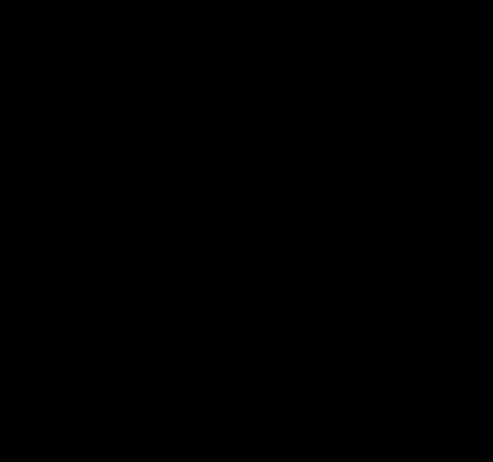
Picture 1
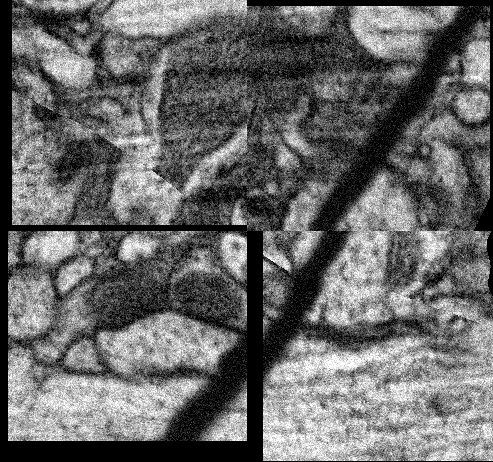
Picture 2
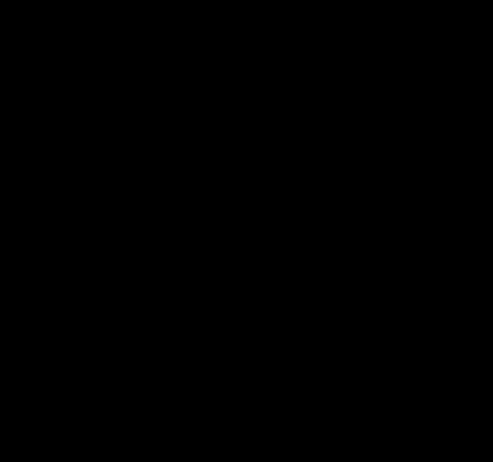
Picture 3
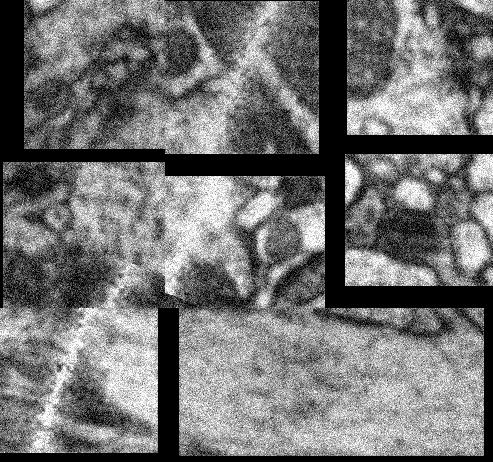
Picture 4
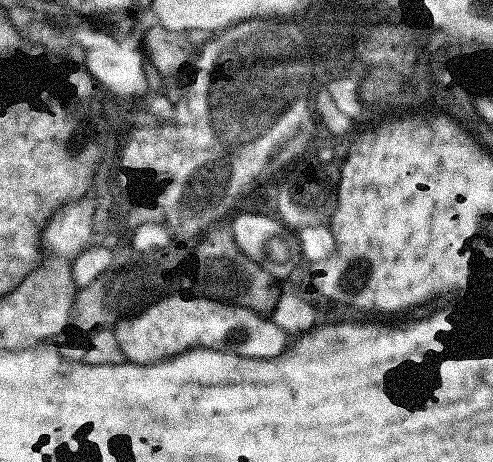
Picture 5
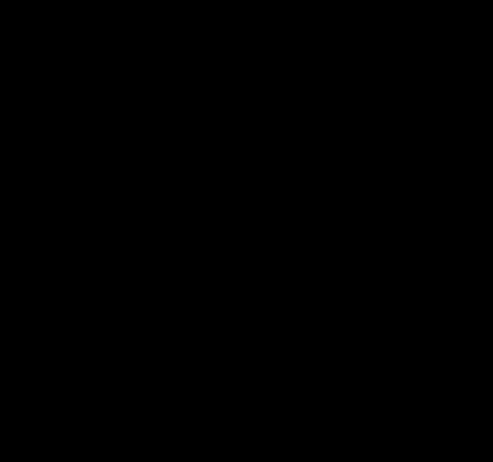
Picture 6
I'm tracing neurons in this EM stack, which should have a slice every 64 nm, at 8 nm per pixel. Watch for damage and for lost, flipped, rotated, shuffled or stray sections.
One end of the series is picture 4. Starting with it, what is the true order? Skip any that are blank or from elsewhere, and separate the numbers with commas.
4, 2, 5

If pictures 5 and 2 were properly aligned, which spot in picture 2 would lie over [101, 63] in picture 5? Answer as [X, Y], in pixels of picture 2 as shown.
[55, 65]

